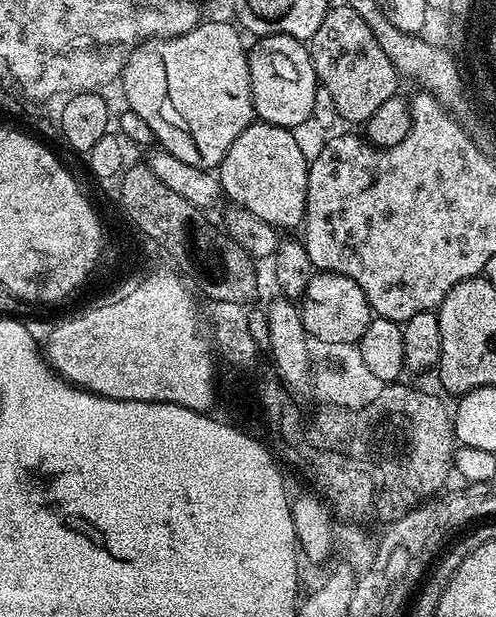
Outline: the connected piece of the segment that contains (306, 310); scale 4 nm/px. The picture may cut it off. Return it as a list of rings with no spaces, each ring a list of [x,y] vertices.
[[[325,271],[315,272],[306,288],[305,297],[301,298],[300,310],[306,332],[315,342],[323,341],[326,345],[353,346],[361,341],[372,316],[364,291],[360,291],[352,279]]]

